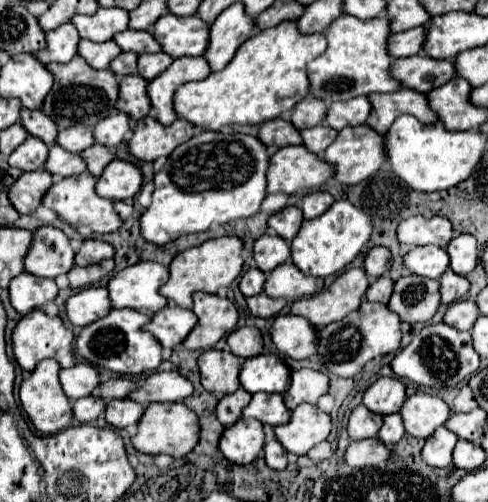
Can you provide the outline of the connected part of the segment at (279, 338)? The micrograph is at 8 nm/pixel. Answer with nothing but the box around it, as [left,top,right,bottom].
[269,315,315,359]

